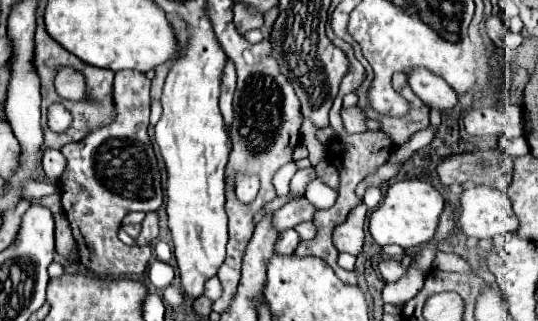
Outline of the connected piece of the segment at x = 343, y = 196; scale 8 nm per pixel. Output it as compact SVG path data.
M328 22L326 26L329 26L326 27L327 37L331 37L331 41L333 41L337 47L341 47L343 53L345 53L347 59L349 59L349 71L347 71L347 75L345 75L343 81L341 81L339 93L337 93L337 97L335 97L335 101L333 101L333 107L331 107L331 113L329 113L331 127L333 127L335 133L337 133L337 139L329 145L329 161L337 167L339 177L341 177L341 183L339 183L339 197L337 197L337 203L335 203L333 207L329 207L329 209L317 211L317 217L313 219L313 223L317 225L317 235L315 235L315 239L311 239L311 241L301 241L299 247L295 249L295 253L297 253L297 255L313 255L313 257L319 257L319 259L327 261L327 263L333 267L333 271L335 271L345 283L355 285L355 273L353 273L353 271L345 271L345 269L341 269L341 267L337 265L337 255L339 255L339 251L335 249L335 245L333 245L333 241L331 241L331 235L333 235L333 229L335 229L337 225L341 225L341 223L347 219L349 211L359 203L359 199L357 199L357 195L355 195L355 187L357 187L367 175L375 173L375 171L389 159L389 153L391 153L391 149L393 149L393 143L389 143L389 137L385 137L385 133L381 133L381 131L365 131L365 133L359 133L359 135L347 135L347 133L345 133L343 121L341 121L341 101L343 101L345 91L351 91L351 87L359 87L359 85L363 83L363 79L365 79L365 69L363 69L363 65L353 57L351 45L347 45L343 39L339 39L339 37L333 33L330 22Z

